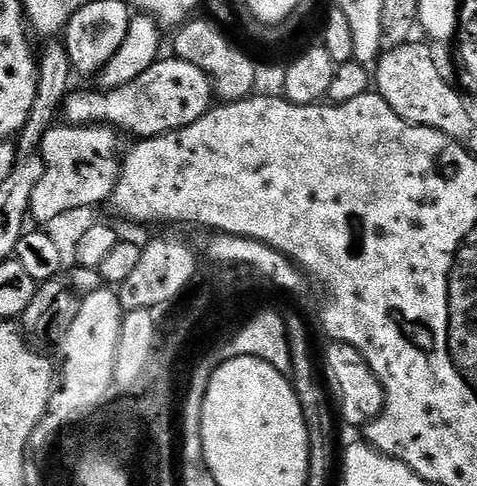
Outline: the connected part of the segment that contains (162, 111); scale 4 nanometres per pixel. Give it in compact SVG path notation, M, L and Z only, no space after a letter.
M161 57L146 73L113 91L76 91L64 98L62 115L72 125L107 125L129 131L140 139L152 139L194 125L214 106L212 79L198 65L185 59Z

